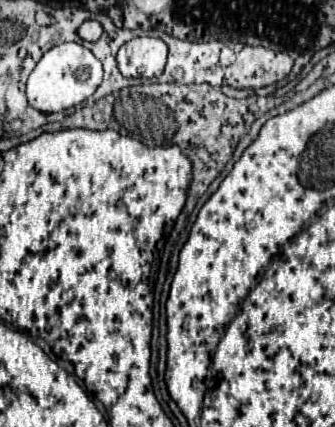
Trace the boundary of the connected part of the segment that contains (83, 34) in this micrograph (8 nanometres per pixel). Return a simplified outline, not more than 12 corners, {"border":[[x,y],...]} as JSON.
{"border":[[87,19],[77,29],[83,41],[97,41],[103,27],[95,19]]}

